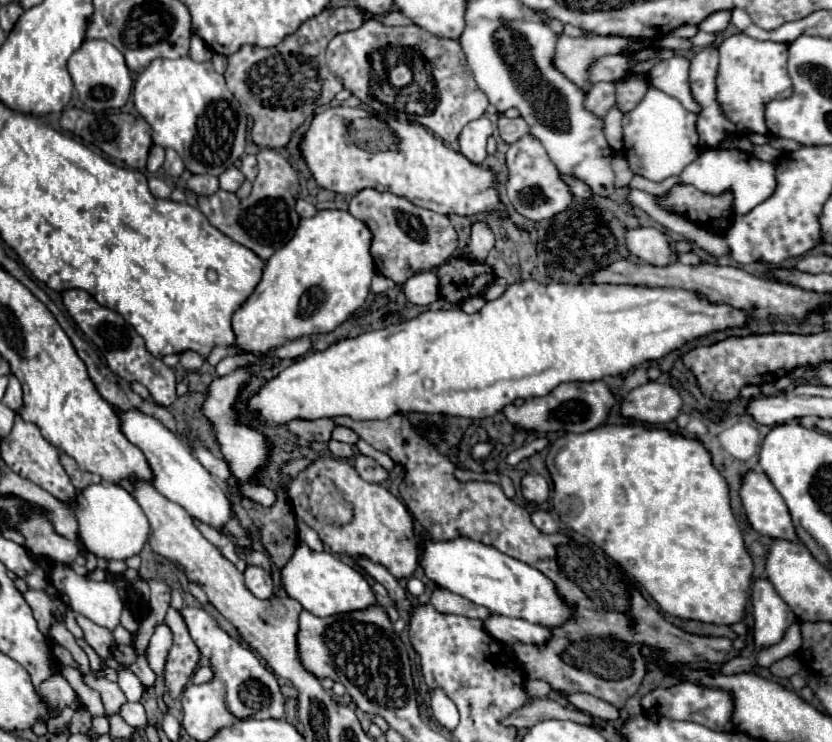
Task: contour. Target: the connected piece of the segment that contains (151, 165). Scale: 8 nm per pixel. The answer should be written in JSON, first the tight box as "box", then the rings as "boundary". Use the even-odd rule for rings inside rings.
{"box":[148,146,164,172],"boundary":[[[152,146],[150,148],[150,158],[148,158],[148,172],[156,172],[164,162],[164,148],[162,146]]]}

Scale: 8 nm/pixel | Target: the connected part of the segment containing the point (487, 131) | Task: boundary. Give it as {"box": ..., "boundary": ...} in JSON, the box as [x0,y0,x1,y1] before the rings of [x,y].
{"box":[458,116,494,164],"boundary":[[[486,116],[466,124],[458,138],[462,156],[466,156],[474,164],[482,164],[486,158],[486,140],[488,136],[492,136],[492,132],[494,132],[494,126]]]}

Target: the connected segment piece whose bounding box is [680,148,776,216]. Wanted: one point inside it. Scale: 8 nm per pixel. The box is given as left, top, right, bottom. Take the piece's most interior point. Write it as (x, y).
(752, 181)

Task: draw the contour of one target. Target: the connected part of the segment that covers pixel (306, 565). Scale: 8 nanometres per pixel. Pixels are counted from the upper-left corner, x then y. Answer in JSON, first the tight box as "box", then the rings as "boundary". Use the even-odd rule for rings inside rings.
{"box":[282,542,376,616],"boundary":[[[304,542],[298,544],[290,562],[282,568],[282,584],[290,598],[298,600],[304,610],[312,612],[314,616],[332,616],[342,612],[354,612],[362,608],[376,606],[376,596],[366,582],[366,578],[354,570],[352,566],[344,564],[330,552],[314,552]]]}

